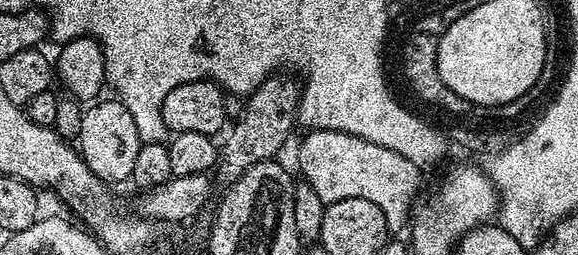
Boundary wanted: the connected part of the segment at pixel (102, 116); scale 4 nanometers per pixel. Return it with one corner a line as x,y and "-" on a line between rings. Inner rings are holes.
117,97
106,98
91,102
83,110
76,150
101,183
115,185
130,179
132,169
136,166
136,153
140,153
143,142
140,133
136,133
132,113
128,113
122,100

